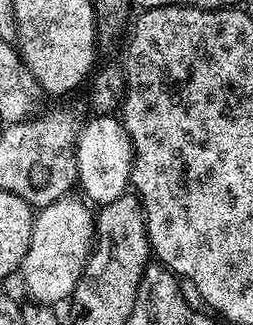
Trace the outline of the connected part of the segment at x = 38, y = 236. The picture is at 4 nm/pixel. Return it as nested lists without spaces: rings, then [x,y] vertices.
[[[74,196],[61,197],[56,203],[43,205],[37,210],[32,239],[20,266],[22,285],[31,302],[54,307],[57,306],[57,301],[62,301],[65,297],[67,300],[86,268],[86,260],[94,248],[96,217],[91,206],[81,196]]]

